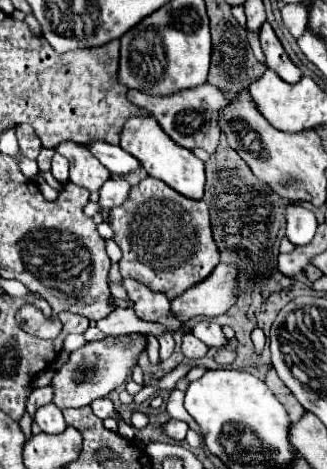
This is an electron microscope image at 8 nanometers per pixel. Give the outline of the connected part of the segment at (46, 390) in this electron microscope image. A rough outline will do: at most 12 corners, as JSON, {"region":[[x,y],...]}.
{"region":[[51,384],[35,388],[27,398],[27,412],[33,416],[37,406],[53,398]]}

